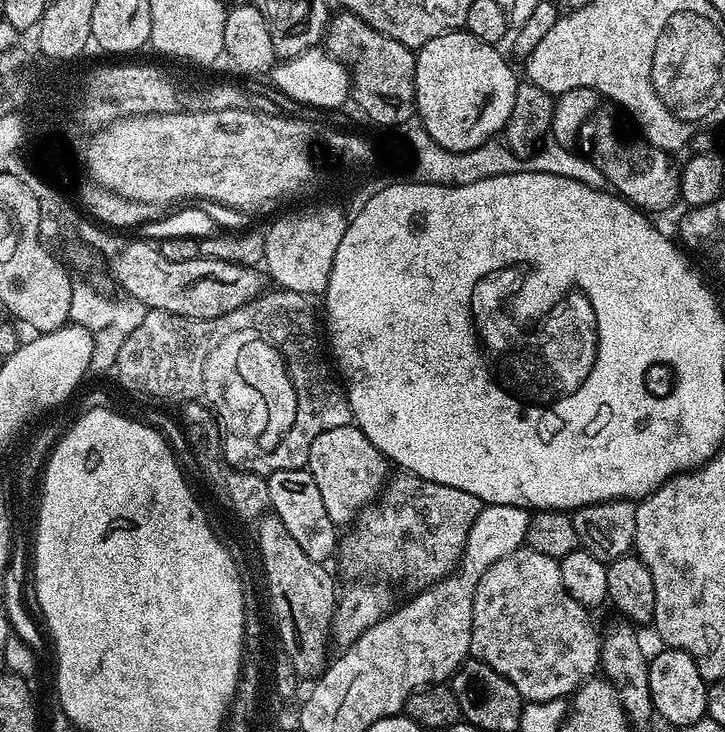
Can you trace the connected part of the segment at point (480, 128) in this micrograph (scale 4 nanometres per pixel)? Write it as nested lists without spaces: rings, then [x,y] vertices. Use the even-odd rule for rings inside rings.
[[[467,30],[447,32],[438,38],[430,38],[416,52],[416,110],[424,129],[448,152],[469,152],[480,144],[487,144],[495,134],[503,133],[504,125],[514,110],[514,94],[518,77],[504,61],[501,49],[474,38]]]

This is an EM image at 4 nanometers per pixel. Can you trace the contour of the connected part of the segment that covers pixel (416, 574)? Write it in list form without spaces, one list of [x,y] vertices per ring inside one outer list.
[[[396,475],[385,483],[383,492],[375,501],[356,515],[345,531],[349,532],[345,536],[343,533],[338,544],[338,561],[341,570],[352,576],[348,578],[379,578],[384,582],[401,580],[411,590],[423,590],[456,569],[460,555],[464,553],[470,526],[474,526],[474,518],[478,518],[480,513],[482,501],[474,498],[474,494],[466,494],[466,490],[454,490],[454,486],[430,482],[421,476]]]

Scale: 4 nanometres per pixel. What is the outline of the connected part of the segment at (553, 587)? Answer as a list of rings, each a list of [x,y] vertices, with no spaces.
[[[527,546],[519,548],[514,554],[506,554],[506,558],[502,558],[498,562],[494,562],[486,570],[486,574],[482,574],[482,578],[478,582],[478,590],[474,594],[474,614],[472,615],[472,651],[471,655],[475,659],[480,660],[486,666],[493,668],[498,674],[502,674],[502,678],[506,678],[514,686],[514,690],[518,690],[521,701],[541,704],[547,700],[559,700],[561,698],[571,697],[572,693],[580,687],[586,680],[591,680],[597,675],[600,668],[600,641],[598,628],[592,625],[589,609],[584,608],[578,602],[574,602],[574,598],[570,598],[570,594],[562,586],[562,574],[557,560],[550,558],[546,554],[538,554],[538,550]]]

